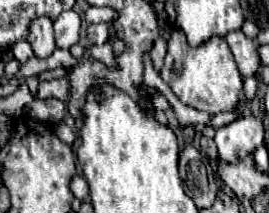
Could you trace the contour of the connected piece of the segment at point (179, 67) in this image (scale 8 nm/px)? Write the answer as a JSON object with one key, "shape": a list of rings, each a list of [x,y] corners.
{"shape":[[[174,28],[168,40],[168,52],[164,58],[164,66],[160,70],[162,80],[174,90],[174,94],[186,106],[194,106],[196,110],[204,110],[210,114],[218,114],[224,110],[234,110],[242,96],[242,74],[226,46],[226,40],[220,36],[212,36],[200,46],[190,46],[180,28]]]}

